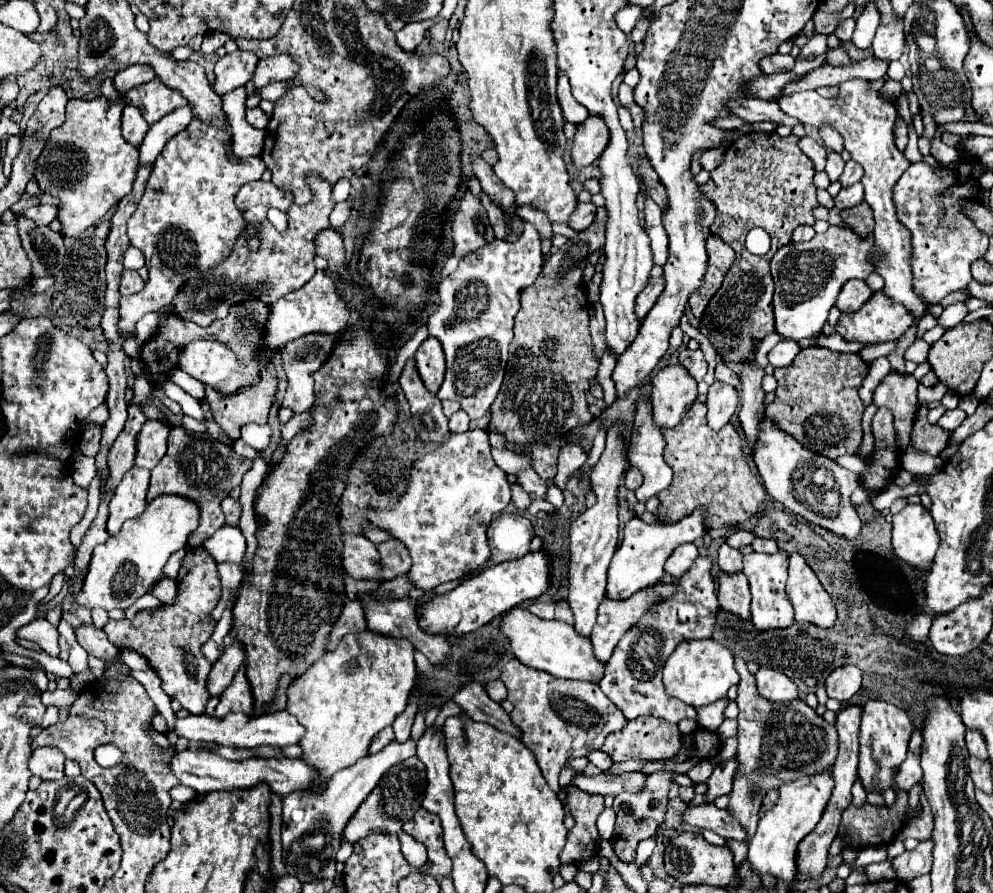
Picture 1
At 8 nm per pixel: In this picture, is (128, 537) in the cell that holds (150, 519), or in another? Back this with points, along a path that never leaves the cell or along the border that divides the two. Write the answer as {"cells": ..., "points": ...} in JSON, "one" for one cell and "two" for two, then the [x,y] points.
{"cells":"one","points":[[144,536]]}

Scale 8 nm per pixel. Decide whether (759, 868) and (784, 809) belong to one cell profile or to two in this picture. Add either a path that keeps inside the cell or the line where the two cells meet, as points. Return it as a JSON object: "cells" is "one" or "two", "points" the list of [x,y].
{"cells":"one","points":[[763,853]]}

